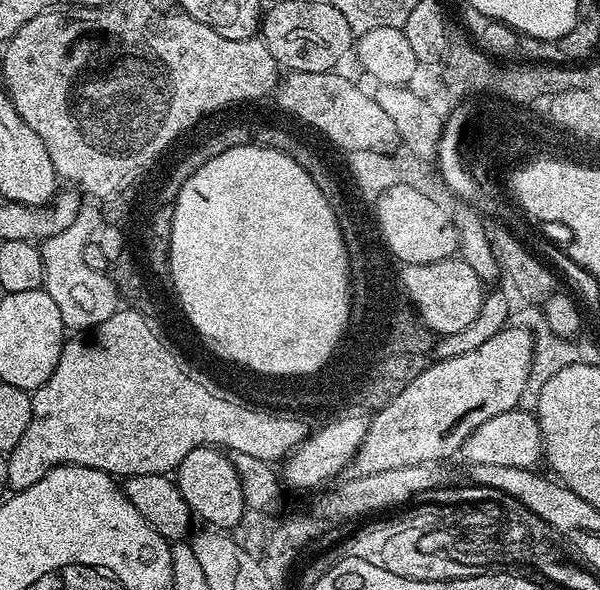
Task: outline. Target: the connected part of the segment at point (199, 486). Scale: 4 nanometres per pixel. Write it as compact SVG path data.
M203 447L190 451L180 466L175 470L174 480L176 486L180 489L182 499L192 510L197 518L204 520L205 526L211 527L217 531L232 531L232 528L241 524L241 514L244 513L246 506L244 496L242 495L242 483L236 474L236 468L232 462L231 456L219 448Z

